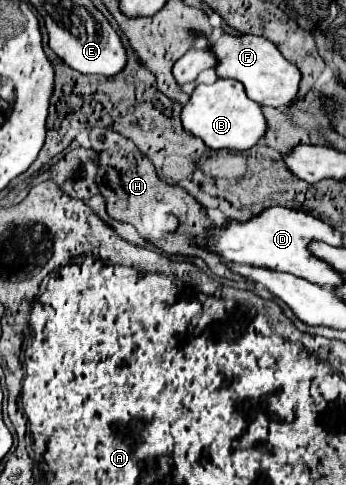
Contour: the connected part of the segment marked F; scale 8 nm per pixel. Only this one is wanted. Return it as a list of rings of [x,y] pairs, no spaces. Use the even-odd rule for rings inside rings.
[[[222,35],[218,41],[212,43],[212,51],[218,57],[218,77],[230,77],[244,85],[246,95],[264,107],[274,107],[280,111],[288,111],[298,101],[298,87],[300,87],[300,69],[292,65],[272,41],[258,37],[258,35]]]

